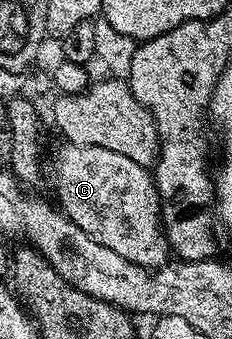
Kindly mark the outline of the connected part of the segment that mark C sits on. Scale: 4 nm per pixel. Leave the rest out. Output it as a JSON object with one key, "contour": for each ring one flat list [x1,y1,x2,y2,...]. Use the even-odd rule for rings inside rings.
{"contour":[[64,142,62,146,55,155,55,195,59,198,58,210,68,215,77,229,89,233,93,241,105,245,105,249,113,249,113,253,121,253,125,261,133,261,133,265,148,269,164,267,169,261,169,248,167,239,163,236,161,200,152,172,137,165,137,161,129,161,125,153,113,153,113,149,78,147,75,143,68,142]]}

